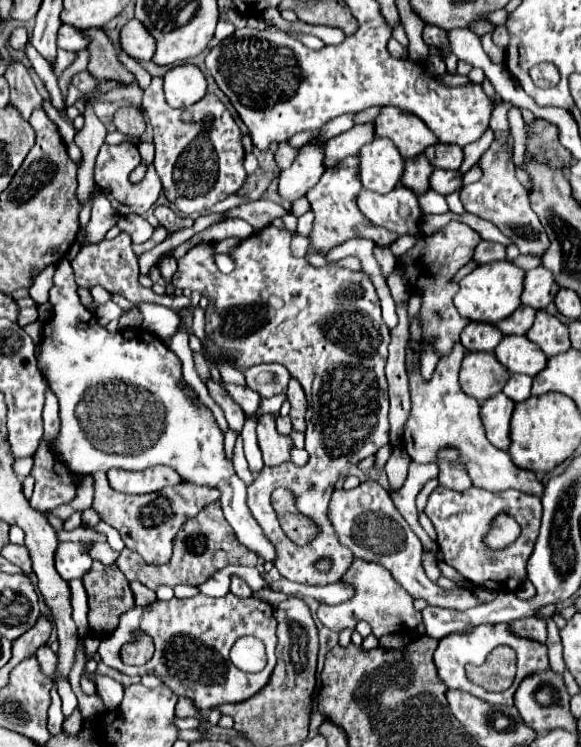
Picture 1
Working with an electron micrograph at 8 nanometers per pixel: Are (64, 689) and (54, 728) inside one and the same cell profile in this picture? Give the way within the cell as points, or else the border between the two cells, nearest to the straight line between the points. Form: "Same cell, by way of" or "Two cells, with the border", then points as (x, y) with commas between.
Two cells, with the border (55, 685), (56, 689), (58, 690), (58, 694), (60, 695), (60, 698), (62, 700), (62, 713), (64, 714), (64, 720)

